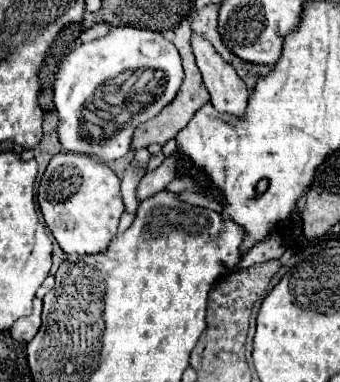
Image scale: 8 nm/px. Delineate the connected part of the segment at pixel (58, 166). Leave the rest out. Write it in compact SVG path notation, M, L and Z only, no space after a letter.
M60 152L50 160L38 188L38 202L48 228L68 256L86 256L106 250L116 236L118 220L124 212L120 180L110 166L72 152Z

